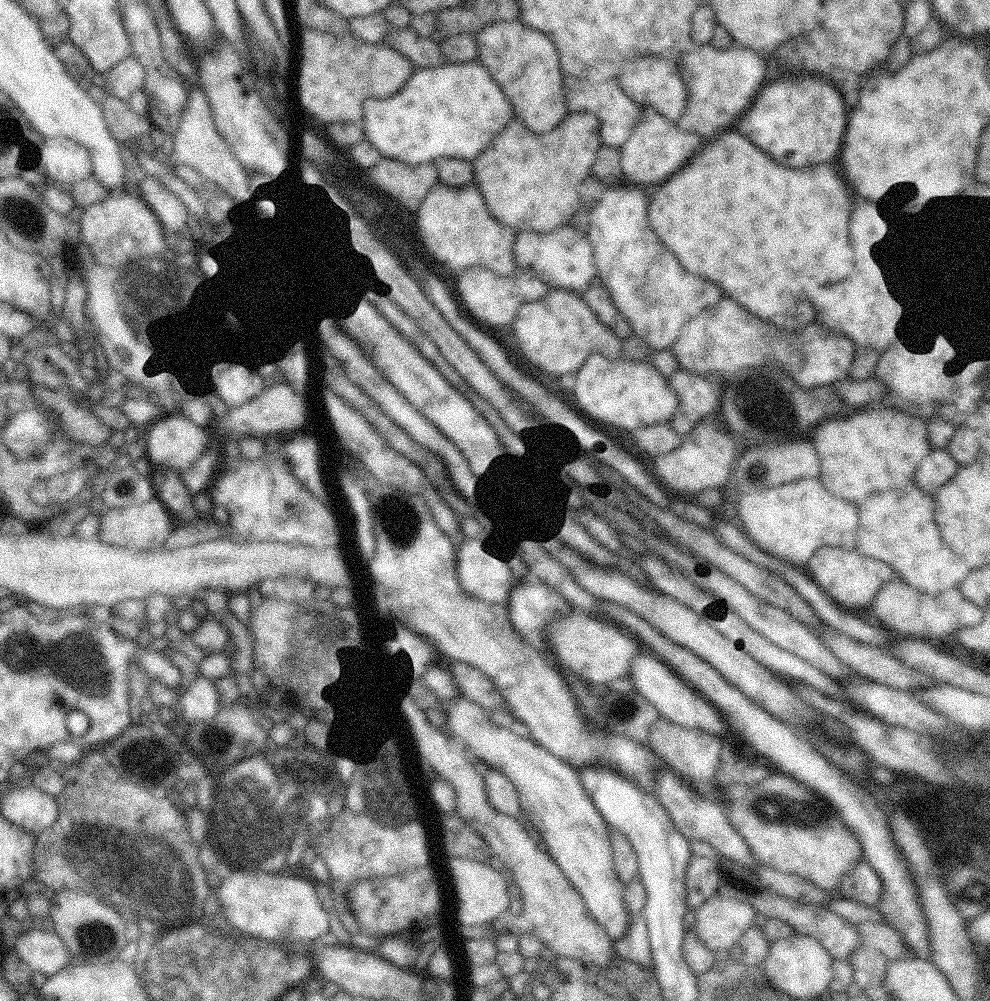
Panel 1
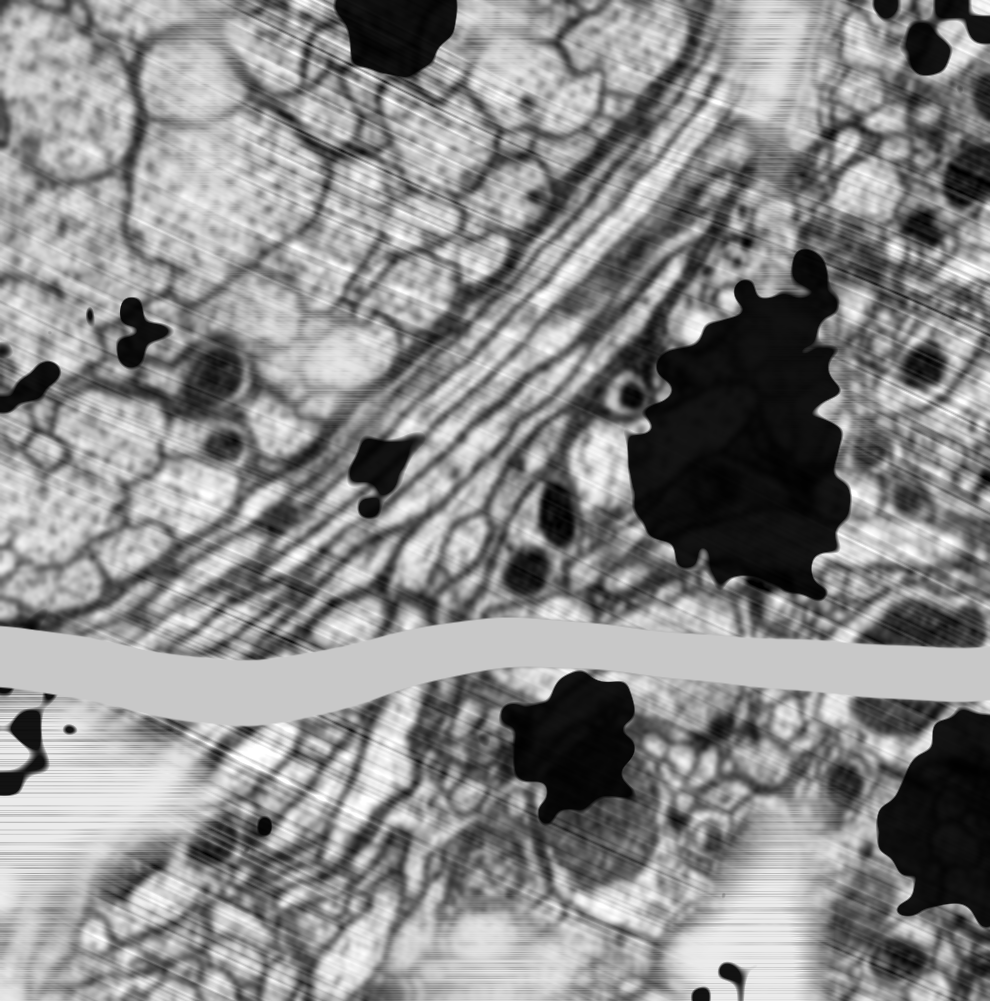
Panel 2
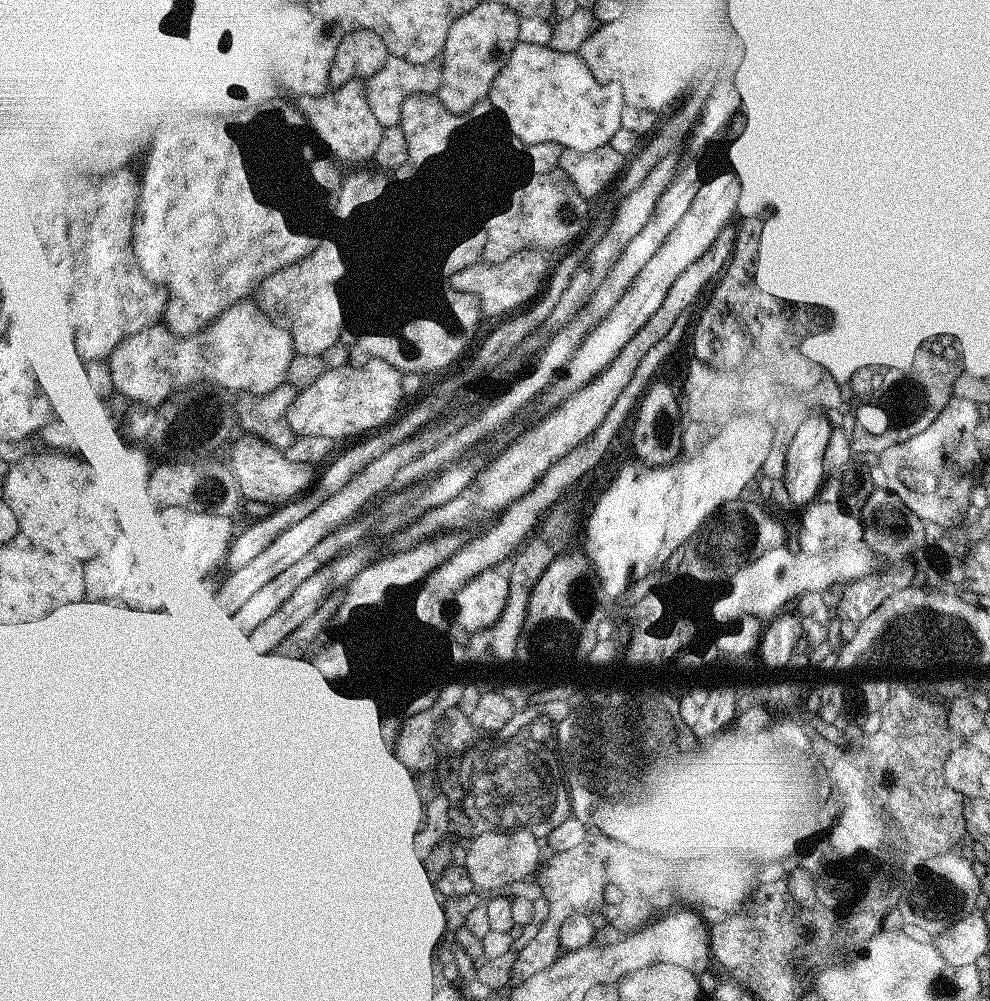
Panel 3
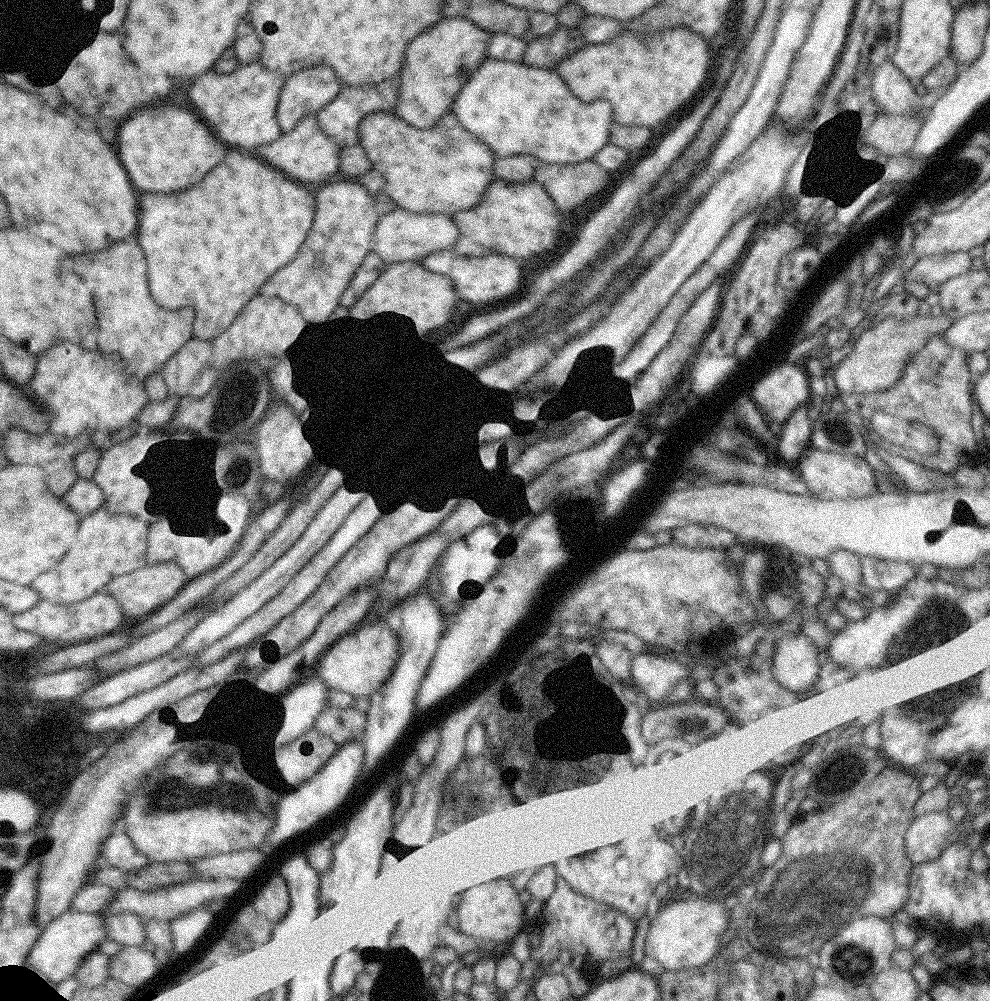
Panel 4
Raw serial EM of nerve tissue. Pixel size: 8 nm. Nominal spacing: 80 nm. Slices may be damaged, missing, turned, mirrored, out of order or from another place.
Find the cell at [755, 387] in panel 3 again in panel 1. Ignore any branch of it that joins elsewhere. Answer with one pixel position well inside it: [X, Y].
[240, 384]

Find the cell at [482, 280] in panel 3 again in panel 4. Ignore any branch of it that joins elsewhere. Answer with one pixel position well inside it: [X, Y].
[484, 278]

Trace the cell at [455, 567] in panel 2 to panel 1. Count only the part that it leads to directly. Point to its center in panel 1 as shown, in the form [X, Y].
[485, 576]

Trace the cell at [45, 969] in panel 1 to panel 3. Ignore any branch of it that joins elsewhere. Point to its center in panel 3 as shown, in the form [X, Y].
[963, 945]

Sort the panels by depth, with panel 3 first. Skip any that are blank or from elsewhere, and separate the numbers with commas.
3, 2, 4, 1

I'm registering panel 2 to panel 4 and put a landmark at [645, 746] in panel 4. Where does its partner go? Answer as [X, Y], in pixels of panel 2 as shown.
[684, 827]

